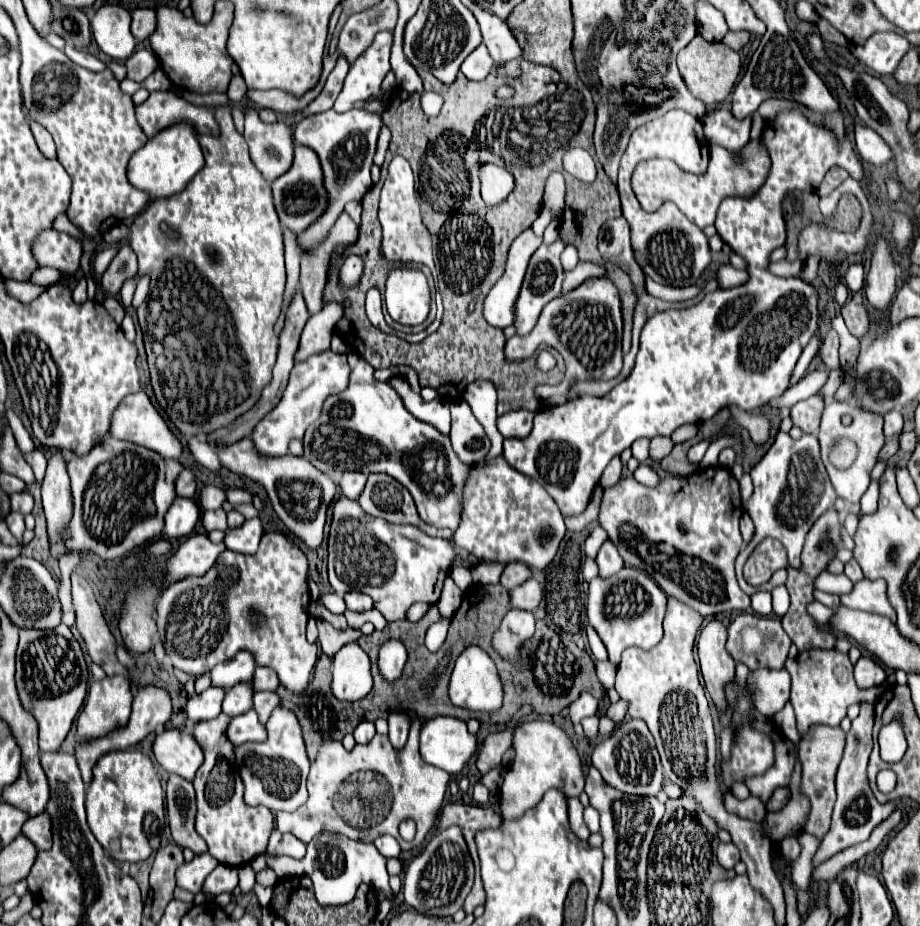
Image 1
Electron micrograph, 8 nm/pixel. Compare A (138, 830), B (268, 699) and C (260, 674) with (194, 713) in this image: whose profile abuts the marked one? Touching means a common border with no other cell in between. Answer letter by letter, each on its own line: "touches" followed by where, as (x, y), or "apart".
A: apart
B: apart
C: apart

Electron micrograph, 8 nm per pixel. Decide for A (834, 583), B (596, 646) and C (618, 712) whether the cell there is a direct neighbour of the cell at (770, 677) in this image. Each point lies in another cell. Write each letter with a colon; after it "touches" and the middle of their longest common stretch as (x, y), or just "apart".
A: apart
B: apart
C: apart

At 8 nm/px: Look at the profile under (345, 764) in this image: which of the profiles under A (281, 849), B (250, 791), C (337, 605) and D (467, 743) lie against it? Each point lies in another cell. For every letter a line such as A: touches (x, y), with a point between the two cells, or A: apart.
A: touches (292, 834)
B: touches (306, 790)
C: apart
D: touches (426, 761)

